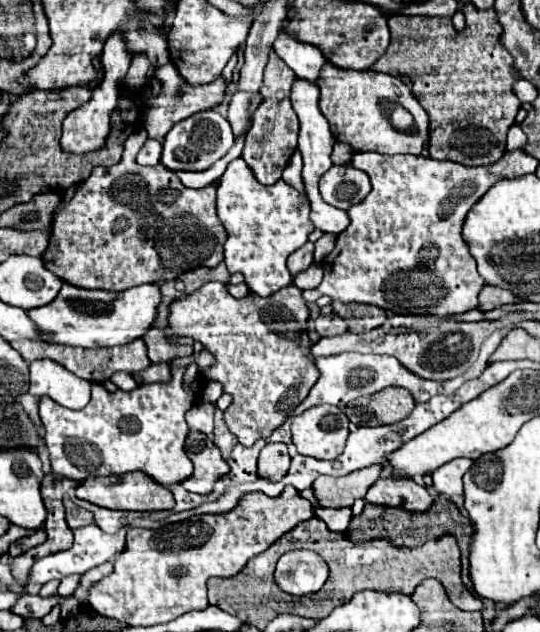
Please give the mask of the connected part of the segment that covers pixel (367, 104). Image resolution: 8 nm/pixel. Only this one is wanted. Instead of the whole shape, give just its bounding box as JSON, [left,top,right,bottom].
[320,64,428,154]

